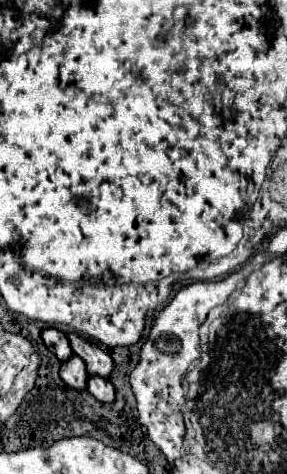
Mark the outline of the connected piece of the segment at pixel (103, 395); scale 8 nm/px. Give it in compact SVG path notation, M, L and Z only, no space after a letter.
M89 377L87 391L101 403L113 403L115 401L113 385L111 385L111 381L107 381L103 377Z

